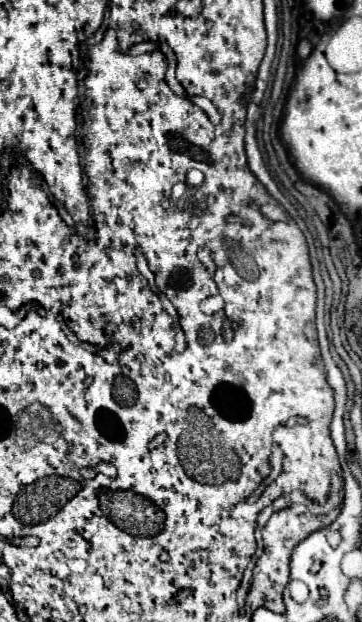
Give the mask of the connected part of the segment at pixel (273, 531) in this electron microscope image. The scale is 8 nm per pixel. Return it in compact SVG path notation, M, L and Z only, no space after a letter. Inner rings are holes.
M292 504L290 508L284 508L280 512L276 512L268 524L262 528L262 538L264 538L264 554L258 558L256 566L254 566L254 576L252 576L252 588L258 588L258 596L262 596L262 592L266 592L266 588L274 588L274 592L270 592L270 596L278 596L278 588L282 588L282 584L288 584L288 570L290 570L290 556L292 550L304 540L308 538L312 532L326 528L328 524L332 524L338 516L338 510L330 512L330 514L322 514L322 516L312 516L308 512L306 506L300 504Z

